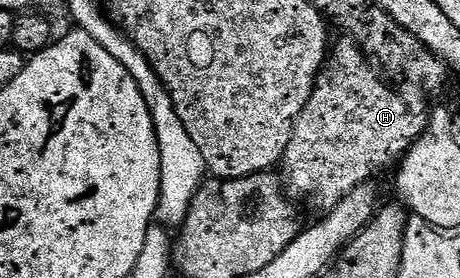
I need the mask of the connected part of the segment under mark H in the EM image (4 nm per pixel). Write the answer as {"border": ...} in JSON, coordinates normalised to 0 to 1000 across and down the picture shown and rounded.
{"border":[[[761,133],[741,137],[730,155],[726,144],[707,248],[687,281],[685,331],[637,450],[611,590],[611,644],[622,698],[643,719],[661,716],[678,730],[693,766],[724,755],[759,694],[767,694],[767,680],[791,669],[848,586],[865,590],[933,453],[926,378],[891,371],[872,331],[857,327],[848,313],[852,302],[828,277],[780,162]]]}

